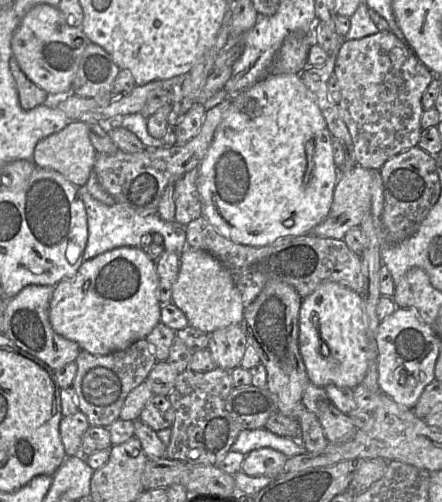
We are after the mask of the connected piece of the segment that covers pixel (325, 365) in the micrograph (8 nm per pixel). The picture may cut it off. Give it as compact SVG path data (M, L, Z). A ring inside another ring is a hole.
M327 282L320 285L302 300L298 327L299 351L311 383L319 387L334 384L351 389L362 384L366 376L368 362L378 357L378 346L376 339L369 338L367 335L364 301L360 294L336 282Z

